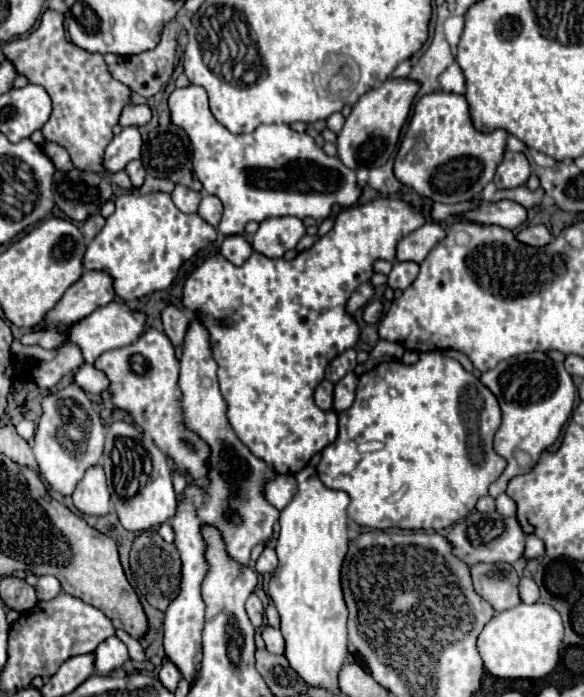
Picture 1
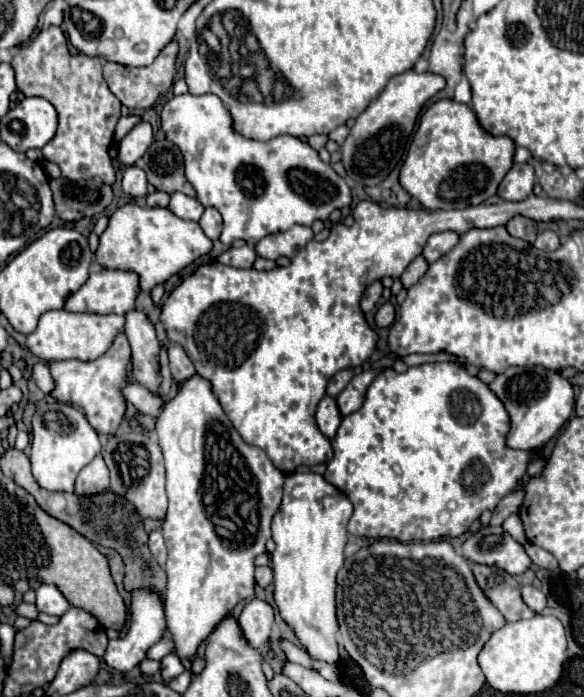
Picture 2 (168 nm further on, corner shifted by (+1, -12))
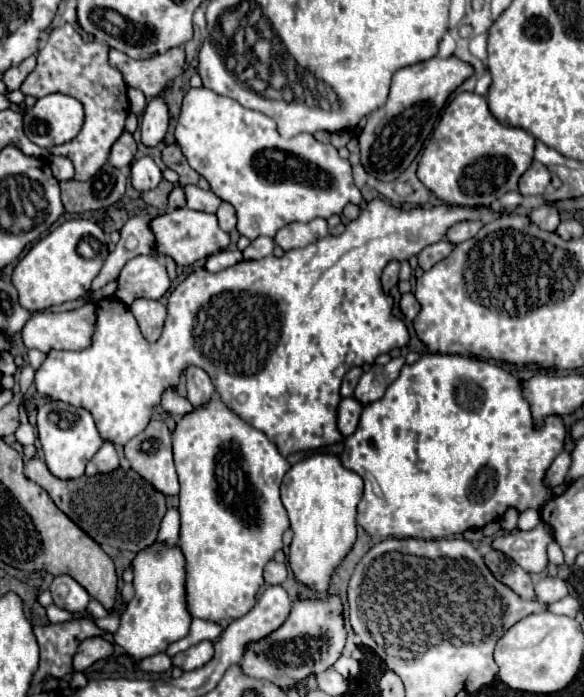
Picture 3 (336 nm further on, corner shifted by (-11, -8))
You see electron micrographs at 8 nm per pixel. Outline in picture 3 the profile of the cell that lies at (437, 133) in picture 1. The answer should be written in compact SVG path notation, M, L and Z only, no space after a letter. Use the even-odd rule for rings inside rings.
M460 92L444 108L442 118L432 134L432 140L422 152L418 162L420 182L434 192L442 202L454 206L490 206L500 196L518 188L518 178L526 172L534 154L534 136L522 128L500 124L488 110L486 98L476 96L474 92Z

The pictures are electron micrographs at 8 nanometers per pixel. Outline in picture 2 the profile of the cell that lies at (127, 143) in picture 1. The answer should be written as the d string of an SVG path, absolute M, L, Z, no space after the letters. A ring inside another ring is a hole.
M140 120L140 124L136 124L124 136L124 140L120 140L120 146L118 146L120 162L126 164L126 166L132 166L138 158L142 158L142 154L148 150L152 140L154 140L154 134L152 134L150 122Z

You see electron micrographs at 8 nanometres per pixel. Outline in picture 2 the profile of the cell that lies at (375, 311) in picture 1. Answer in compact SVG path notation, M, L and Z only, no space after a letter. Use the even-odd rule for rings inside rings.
M386 302L386 304L382 304L380 310L376 312L376 326L378 326L378 328L386 328L386 326L390 326L390 324L394 322L394 318L396 318L394 306L392 306L390 302Z

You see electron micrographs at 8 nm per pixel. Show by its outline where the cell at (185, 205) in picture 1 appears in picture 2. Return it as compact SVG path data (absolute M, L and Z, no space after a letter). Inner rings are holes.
M174 192L172 194L172 200L170 200L170 206L168 206L178 218L184 218L184 220L200 220L202 212L204 212L204 206L198 202L198 198L190 198L182 192Z

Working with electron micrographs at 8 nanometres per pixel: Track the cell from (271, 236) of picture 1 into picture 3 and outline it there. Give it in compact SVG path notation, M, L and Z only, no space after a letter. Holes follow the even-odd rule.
M314 218L312 222L292 222L284 228L278 230L278 234L274 236L274 242L282 248L282 250L294 250L294 248L304 248L312 242L316 242L318 238L328 236L328 224L324 218Z

